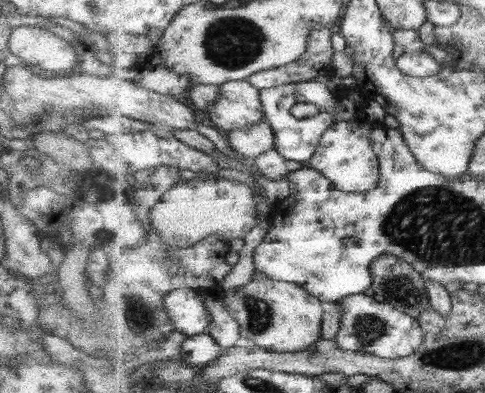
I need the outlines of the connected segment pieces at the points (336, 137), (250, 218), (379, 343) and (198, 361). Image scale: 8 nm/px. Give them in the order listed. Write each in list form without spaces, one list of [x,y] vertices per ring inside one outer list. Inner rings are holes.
[[[343,121],[333,123],[325,134],[315,154],[308,160],[311,168],[322,172],[339,189],[345,192],[369,192],[379,187],[380,161],[371,142],[371,130],[382,123]]]
[[[211,174],[188,181],[181,180],[175,184],[162,197],[161,202],[151,208],[150,217],[163,241],[177,249],[201,244],[212,235],[225,241],[233,238],[245,239],[247,233],[258,226],[259,210],[253,187]]]
[[[359,293],[347,296],[337,303],[343,309],[343,318],[341,318],[341,330],[335,339],[342,349],[394,359],[411,356],[423,344],[421,319],[397,310],[393,304],[385,300],[378,302],[371,296]]]
[[[203,333],[197,336],[187,336],[187,340],[183,342],[181,357],[190,365],[205,367],[213,364],[223,354],[227,354],[227,349],[219,345],[211,333]]]

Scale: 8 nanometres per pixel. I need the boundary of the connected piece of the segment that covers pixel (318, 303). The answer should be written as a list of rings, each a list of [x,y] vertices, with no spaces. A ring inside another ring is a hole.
[[[255,272],[254,275],[253,282],[239,290],[224,290],[224,300],[230,310],[235,310],[241,336],[251,339],[257,347],[273,352],[303,352],[322,339],[325,315],[322,300],[298,284],[273,280],[263,272]]]

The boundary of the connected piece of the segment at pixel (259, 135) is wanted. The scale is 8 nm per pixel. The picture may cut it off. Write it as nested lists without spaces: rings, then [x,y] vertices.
[[[265,118],[249,127],[231,131],[228,139],[231,147],[243,160],[255,160],[255,157],[274,148],[273,127]]]

